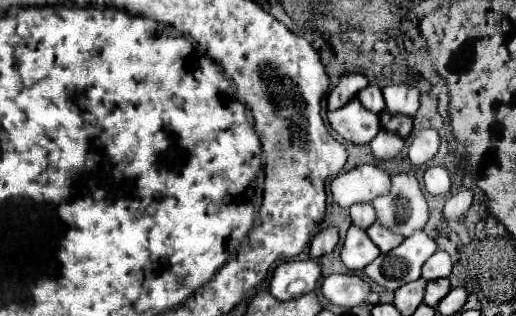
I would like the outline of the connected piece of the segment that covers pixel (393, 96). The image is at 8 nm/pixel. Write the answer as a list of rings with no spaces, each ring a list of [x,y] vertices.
[[[388,85],[382,89],[386,99],[386,109],[392,115],[408,115],[414,117],[420,105],[420,93],[410,85]]]

